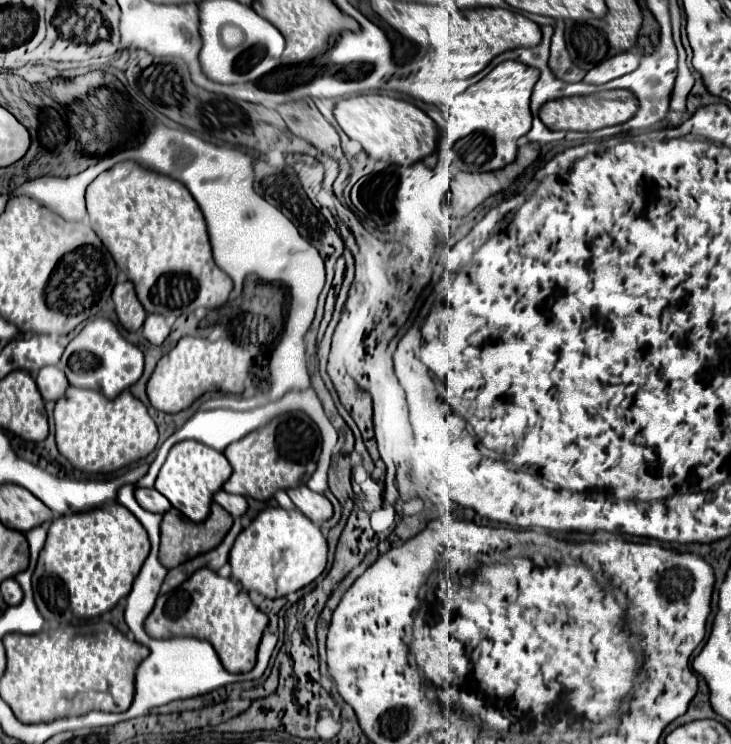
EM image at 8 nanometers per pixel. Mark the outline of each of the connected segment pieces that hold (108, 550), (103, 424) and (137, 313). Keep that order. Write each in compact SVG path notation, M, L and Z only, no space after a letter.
M116 501L86 513L54 519L48 527L48 539L32 575L38 611L46 621L60 625L70 623L76 615L96 617L110 611L130 593L148 553L148 533L140 521Z
M68 387L54 409L58 451L80 471L114 473L146 457L158 443L158 427L144 403L122 391L116 399L106 399L100 391Z
M130 281L118 283L112 291L112 301L116 305L116 315L124 329L138 331L146 319L146 311L136 297L136 291Z

